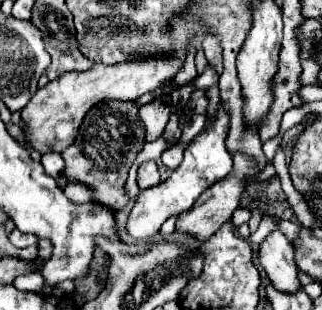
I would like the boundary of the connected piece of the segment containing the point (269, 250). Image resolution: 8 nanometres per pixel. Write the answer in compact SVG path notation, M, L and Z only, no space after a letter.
M274 231L260 243L260 265L268 273L272 285L282 293L296 293L302 287L292 253L292 243L280 231Z

